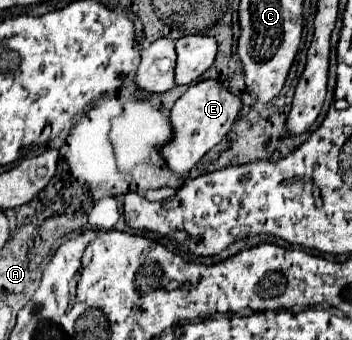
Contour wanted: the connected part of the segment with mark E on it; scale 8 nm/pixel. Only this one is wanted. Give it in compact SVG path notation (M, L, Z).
M206 79L196 85L190 85L188 91L172 107L170 121L174 127L174 139L162 149L170 171L174 171L176 175L188 173L214 145L218 145L228 135L240 109L242 99L230 93L230 89L224 87L220 81Z

